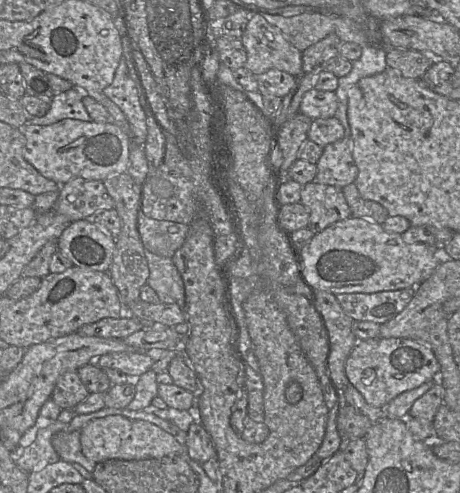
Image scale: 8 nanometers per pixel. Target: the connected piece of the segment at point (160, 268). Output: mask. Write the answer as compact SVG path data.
M147 249L144 253L149 267L147 284L155 290L160 302L184 307L184 281L172 258L159 256Z

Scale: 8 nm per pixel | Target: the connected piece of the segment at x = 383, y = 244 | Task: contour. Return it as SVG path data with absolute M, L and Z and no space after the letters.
M355 217L336 222L314 234L297 254L306 284L313 291L329 292L335 296L415 288L427 280L444 259L432 246L407 244L401 234L385 231L382 224Z

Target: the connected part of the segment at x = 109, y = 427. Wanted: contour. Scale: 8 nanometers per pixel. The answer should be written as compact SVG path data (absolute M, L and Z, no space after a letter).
M121 415L93 419L80 429L83 455L95 463L105 460L145 460L179 455L182 446L168 432L145 420L133 420Z

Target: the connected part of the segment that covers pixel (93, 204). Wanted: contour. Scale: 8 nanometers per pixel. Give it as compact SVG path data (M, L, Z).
M74 178L61 185L59 197L51 211L63 215L71 222L91 219L100 211L115 208L103 181Z

